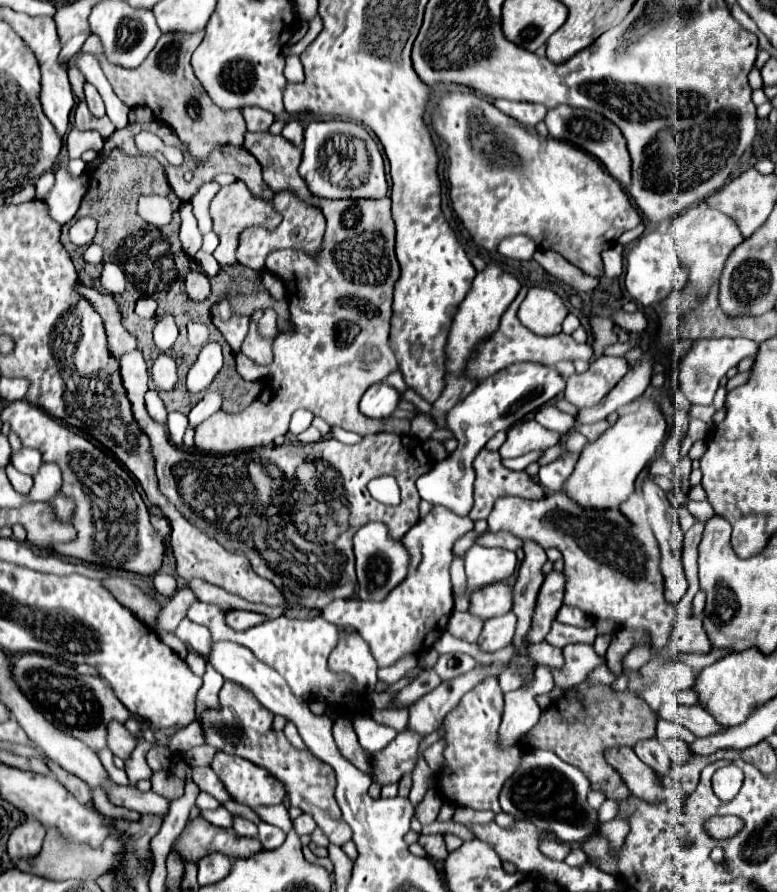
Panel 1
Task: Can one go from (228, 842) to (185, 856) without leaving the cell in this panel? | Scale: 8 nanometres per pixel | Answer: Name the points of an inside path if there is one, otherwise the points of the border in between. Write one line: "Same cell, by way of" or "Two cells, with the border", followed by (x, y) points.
Same cell, by way of (225, 848), (204, 849)

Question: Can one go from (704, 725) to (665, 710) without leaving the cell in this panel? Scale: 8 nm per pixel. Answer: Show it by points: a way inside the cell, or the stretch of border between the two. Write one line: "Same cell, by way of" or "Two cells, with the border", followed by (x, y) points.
Same cell, by way of (685, 720)

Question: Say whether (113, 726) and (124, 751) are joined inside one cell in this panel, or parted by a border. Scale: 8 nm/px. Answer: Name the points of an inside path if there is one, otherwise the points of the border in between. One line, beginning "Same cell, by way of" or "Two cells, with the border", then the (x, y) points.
Same cell, by way of (119, 739)

